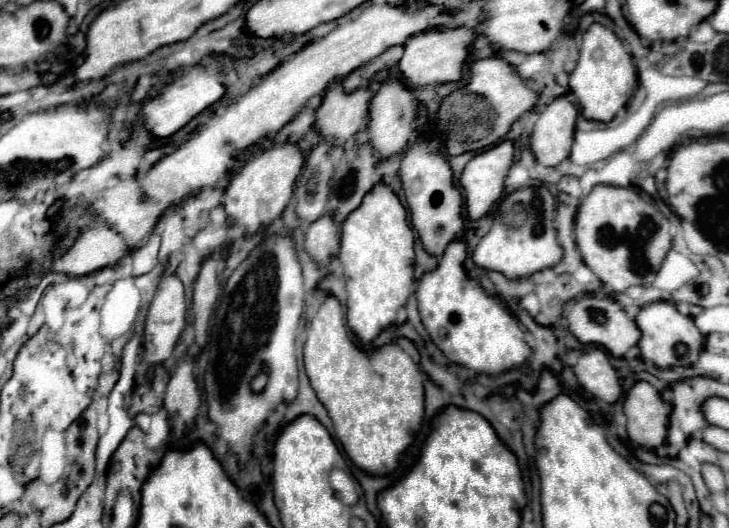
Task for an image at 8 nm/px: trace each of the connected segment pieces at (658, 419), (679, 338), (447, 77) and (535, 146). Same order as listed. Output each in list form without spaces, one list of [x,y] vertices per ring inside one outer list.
[[[635,383],[623,403],[627,415],[627,433],[629,439],[645,449],[657,449],[665,443],[667,437],[667,415],[665,403],[659,391],[647,383]]]
[[[667,301],[649,303],[639,311],[639,315],[635,317],[635,323],[641,329],[641,339],[639,339],[641,357],[655,363],[657,367],[675,367],[675,365],[689,367],[699,359],[705,339],[699,333],[699,329],[695,327],[693,319],[681,315],[675,309],[675,305]]]
[[[455,27],[455,29],[433,29],[423,31],[419,35],[413,35],[405,43],[405,53],[399,61],[399,71],[411,85],[431,85],[431,83],[447,83],[447,81],[459,81],[461,69],[465,61],[471,55],[471,43],[475,41],[475,33],[467,27]]]
[[[557,97],[547,105],[531,133],[531,149],[541,165],[557,167],[571,153],[577,109],[565,97]]]

